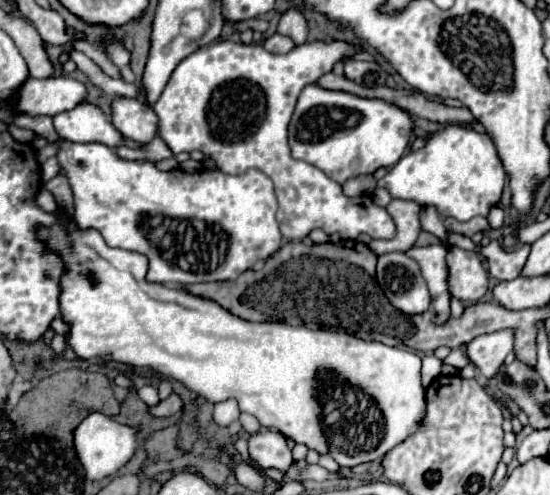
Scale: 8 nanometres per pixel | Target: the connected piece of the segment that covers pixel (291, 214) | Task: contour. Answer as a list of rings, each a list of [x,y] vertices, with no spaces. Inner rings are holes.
[[[215,41],[197,49],[193,55],[185,57],[173,71],[167,87],[161,97],[155,101],[153,109],[159,117],[159,137],[169,145],[173,155],[201,151],[207,157],[213,157],[217,167],[225,173],[243,173],[247,169],[257,169],[265,173],[275,187],[275,197],[279,203],[277,221],[281,235],[289,241],[299,241],[309,235],[313,229],[323,229],[325,233],[339,233],[341,239],[357,239],[357,235],[367,233],[371,239],[393,239],[397,233],[393,217],[373,203],[369,195],[349,199],[343,195],[341,185],[321,173],[317,167],[301,161],[293,161],[287,145],[287,125],[295,111],[297,97],[307,83],[315,83],[325,73],[333,71],[335,63],[355,57],[363,47],[349,41],[311,41],[297,45],[281,57],[265,53],[257,43],[233,43],[233,41]]]

